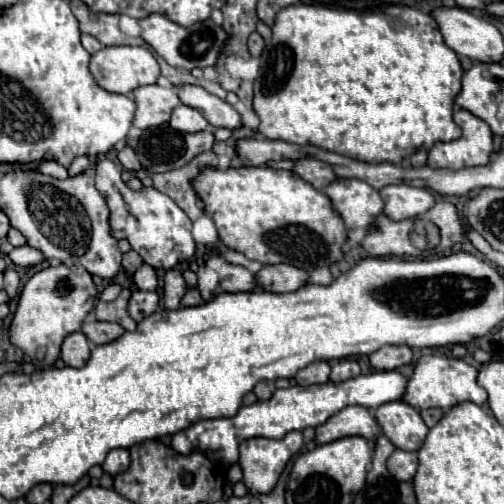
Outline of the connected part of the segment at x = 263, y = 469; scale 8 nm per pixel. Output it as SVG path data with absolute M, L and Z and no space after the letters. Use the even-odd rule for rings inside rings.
M289 432L287 438L271 440L271 438L249 438L239 446L239 464L243 468L243 482L253 494L269 494L281 476L285 464L303 448L301 432Z

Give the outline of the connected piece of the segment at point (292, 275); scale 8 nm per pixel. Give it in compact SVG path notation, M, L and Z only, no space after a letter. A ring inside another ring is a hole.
M273 264L273 266L263 266L255 274L255 278L261 290L285 294L285 292L293 292L295 288L301 288L307 282L307 272L291 264Z

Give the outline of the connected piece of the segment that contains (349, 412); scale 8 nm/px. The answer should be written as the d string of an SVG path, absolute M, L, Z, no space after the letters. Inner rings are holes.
M347 406L335 416L331 416L325 424L315 428L315 442L317 444L329 444L333 440L345 438L345 436L363 436L369 442L375 440L379 432L379 424L375 416L363 408L363 406Z

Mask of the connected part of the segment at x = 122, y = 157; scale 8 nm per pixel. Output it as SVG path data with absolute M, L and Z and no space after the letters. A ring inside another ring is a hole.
M123 146L123 148L119 150L117 156L119 156L119 162L123 164L125 170L129 170L129 172L137 172L137 170L141 170L141 164L139 164L139 160L137 160L137 154L133 152L131 146Z

